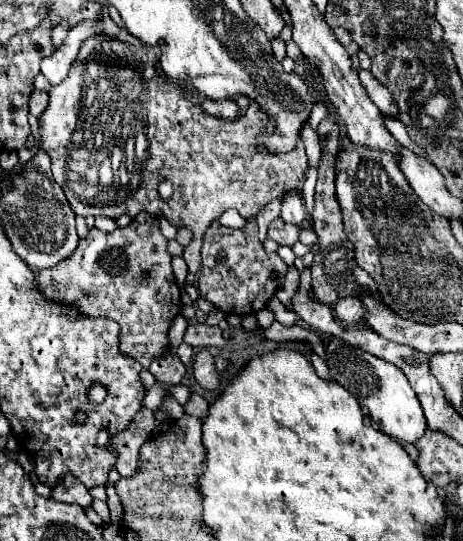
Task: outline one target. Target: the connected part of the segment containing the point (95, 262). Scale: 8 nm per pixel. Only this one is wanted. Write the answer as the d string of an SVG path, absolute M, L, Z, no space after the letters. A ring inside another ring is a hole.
M139 213L132 225L118 227L112 233L104 233L94 227L88 231L88 237L80 239L78 247L72 251L72 257L68 257L68 261L60 261L60 265L54 265L52 269L34 271L36 287L40 289L44 299L74 307L88 317L104 317L116 321L120 325L120 351L136 359L142 367L148 367L152 359L164 355L168 347L166 335L170 323L176 313L182 311L180 289L170 267L172 255L166 251L166 245L168 239L160 233L159 220L152 218L148 213Z

